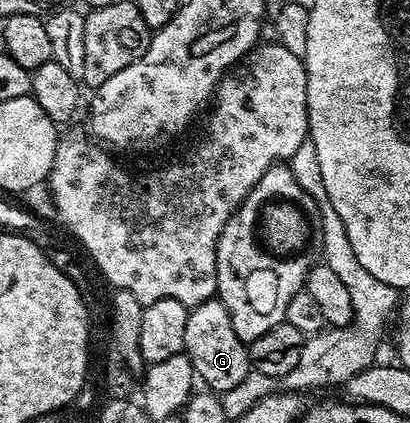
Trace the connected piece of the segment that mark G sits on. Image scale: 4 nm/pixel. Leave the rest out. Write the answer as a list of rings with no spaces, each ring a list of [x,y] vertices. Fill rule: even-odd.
[[[219,299],[191,306],[186,319],[184,352],[188,354],[197,378],[205,381],[208,384],[205,386],[217,395],[230,391],[230,387],[238,387],[250,371],[248,345],[234,335],[234,323],[230,323],[230,315]]]

